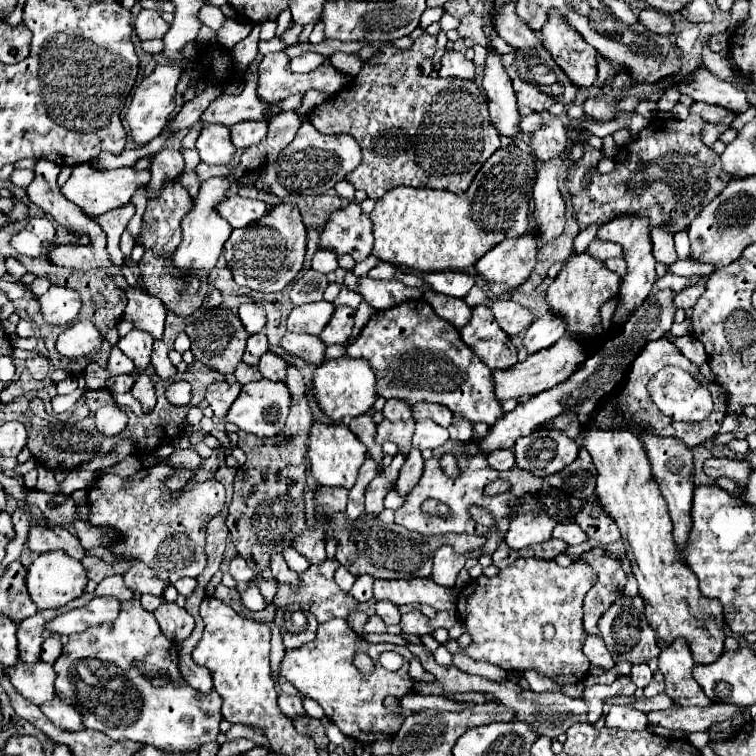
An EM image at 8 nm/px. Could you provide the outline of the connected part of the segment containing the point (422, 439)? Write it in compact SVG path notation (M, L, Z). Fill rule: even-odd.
M417 421L415 423L415 435L413 435L413 447L419 451L423 449L437 449L449 439L447 429L441 425L435 425L435 421Z

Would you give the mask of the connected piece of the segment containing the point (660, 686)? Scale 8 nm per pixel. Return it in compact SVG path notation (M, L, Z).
M657 671L657 673L653 675L653 681L645 687L645 697L655 697L655 695L663 693L663 689L665 689L665 679L663 679L663 675Z

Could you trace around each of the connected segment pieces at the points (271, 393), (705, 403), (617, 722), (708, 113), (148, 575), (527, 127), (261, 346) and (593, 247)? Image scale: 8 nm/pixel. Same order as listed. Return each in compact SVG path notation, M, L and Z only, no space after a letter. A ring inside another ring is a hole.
M261 379L255 383L243 385L239 397L235 399L235 403L227 413L227 421L235 423L239 429L253 433L257 437L273 437L273 435L279 435L279 431L283 431L289 415L289 407L291 407L291 393L287 385L283 381Z
M663 367L655 373L647 391L659 411L675 421L703 421L713 410L707 387L679 367Z
M611 707L605 717L607 729L623 729L623 731L641 731L647 729L649 721L641 711L635 711L631 707Z
M693 103L689 109L691 109L691 113L701 115L705 121L709 121L709 123L719 123L719 125L725 125L725 127L729 127L729 125L733 123L733 119L737 117L737 115L733 115L733 113L727 113L727 109L719 109L717 105Z
M143 563L131 567L125 575L123 575L125 585L133 591L133 593L151 593L151 595L163 595L163 589L167 587L167 583L163 583L155 571Z
M531 113L527 117L521 117L519 121L519 127L521 127L521 133L533 133L535 129L539 129L543 125L543 119L537 115L537 113Z
M263 331L261 333L255 333L255 335L249 335L247 349L245 349L245 355L243 355L243 363L257 365L259 363L259 357L265 351L267 351L267 335Z
M595 239L589 247L587 253L591 253L597 259L611 259L611 257L623 257L623 249L619 249L619 245L611 245L609 241L599 241Z

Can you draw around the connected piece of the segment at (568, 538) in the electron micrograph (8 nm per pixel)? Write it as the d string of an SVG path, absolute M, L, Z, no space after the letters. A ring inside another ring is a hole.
M559 523L559 525L555 525L553 537L565 541L567 545L577 545L577 543L583 543L587 539L587 535L583 533L583 529L579 529L577 523Z

